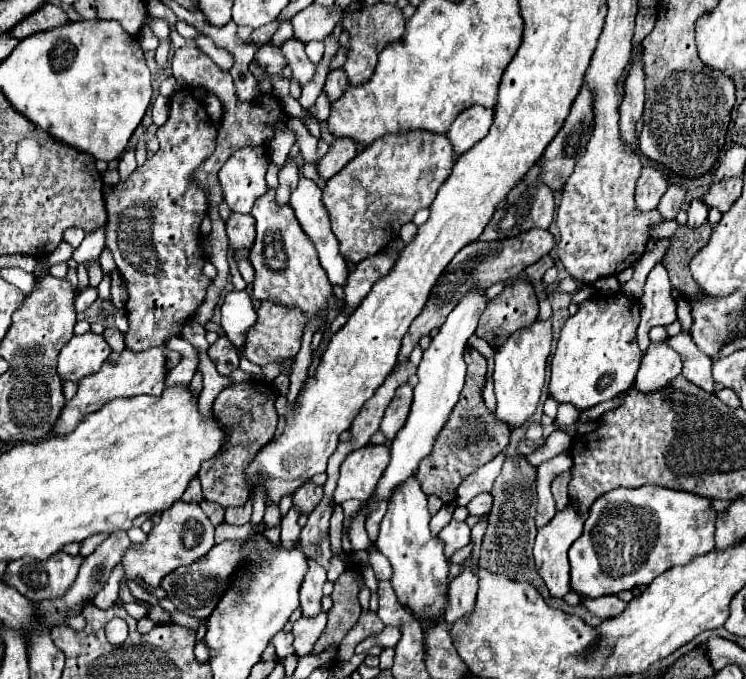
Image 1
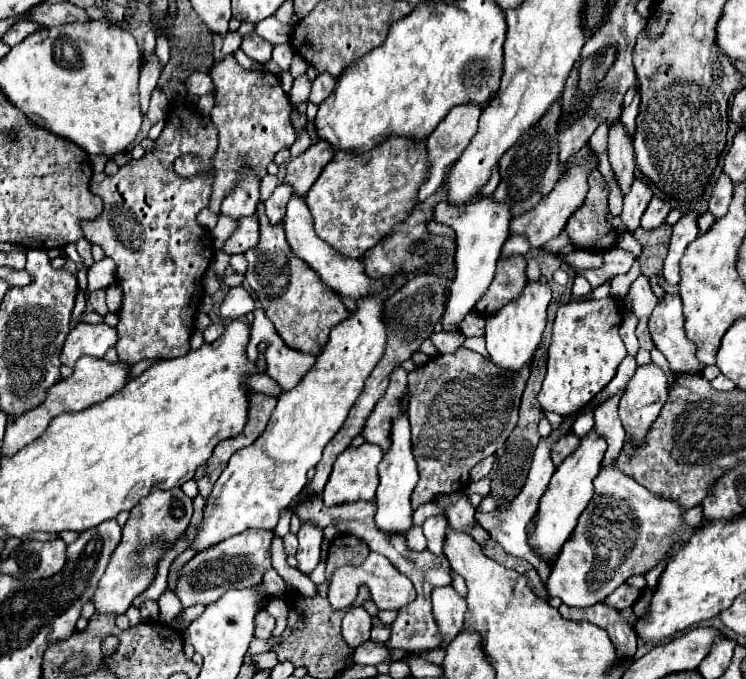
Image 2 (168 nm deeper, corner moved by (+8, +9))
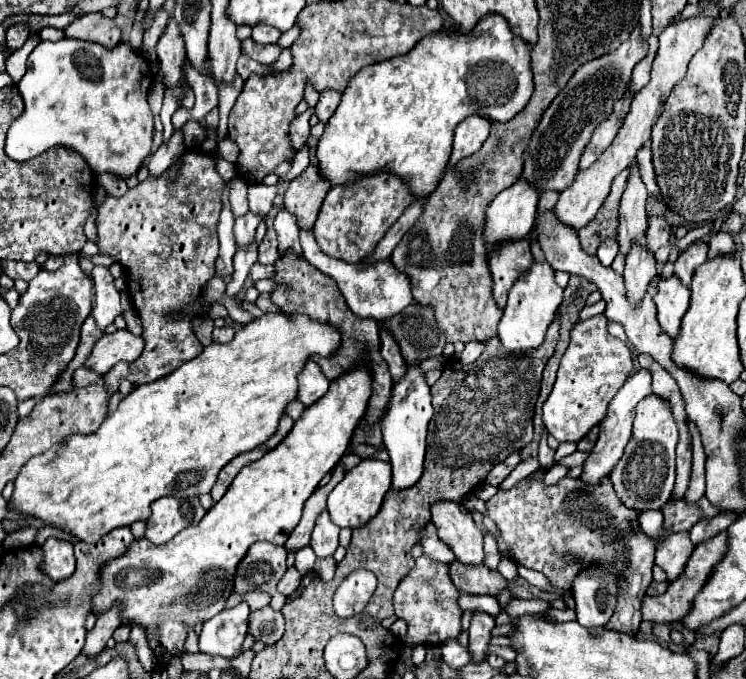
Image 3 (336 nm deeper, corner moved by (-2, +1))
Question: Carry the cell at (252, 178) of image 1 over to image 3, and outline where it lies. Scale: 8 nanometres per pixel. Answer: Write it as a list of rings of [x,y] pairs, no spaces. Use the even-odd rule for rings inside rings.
[[[246,212],[244,216],[236,218],[236,224],[234,224],[234,234],[236,234],[236,244],[238,246],[246,246],[254,240],[254,234],[256,234],[256,228],[258,224],[264,220],[262,214],[258,212]]]

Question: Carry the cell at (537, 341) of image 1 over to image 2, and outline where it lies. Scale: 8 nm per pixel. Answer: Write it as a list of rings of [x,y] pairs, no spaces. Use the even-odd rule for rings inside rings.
[[[528,280],[516,300],[510,300],[508,304],[504,304],[504,308],[486,318],[486,350],[498,366],[508,370],[520,370],[528,360],[532,360],[546,326],[548,302],[550,286]]]

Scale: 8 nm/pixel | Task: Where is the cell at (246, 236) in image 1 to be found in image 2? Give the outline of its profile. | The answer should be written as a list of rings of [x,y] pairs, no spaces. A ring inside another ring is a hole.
[[[256,216],[240,218],[240,228],[226,240],[224,252],[226,254],[244,254],[248,248],[256,248],[260,240],[260,226]]]

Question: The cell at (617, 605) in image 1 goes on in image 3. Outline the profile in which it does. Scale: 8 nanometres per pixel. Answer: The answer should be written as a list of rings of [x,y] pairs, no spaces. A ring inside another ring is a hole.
[[[720,532],[712,540],[698,544],[694,548],[684,572],[668,584],[668,590],[664,594],[644,596],[644,600],[642,600],[642,620],[650,620],[650,622],[658,622],[658,624],[678,622],[686,614],[686,608],[690,608],[690,600],[698,594],[698,588],[702,588],[702,584],[706,582],[706,576],[710,576],[710,568],[714,568],[714,564],[718,564],[718,560],[722,558],[722,552],[726,552],[726,532]]]

